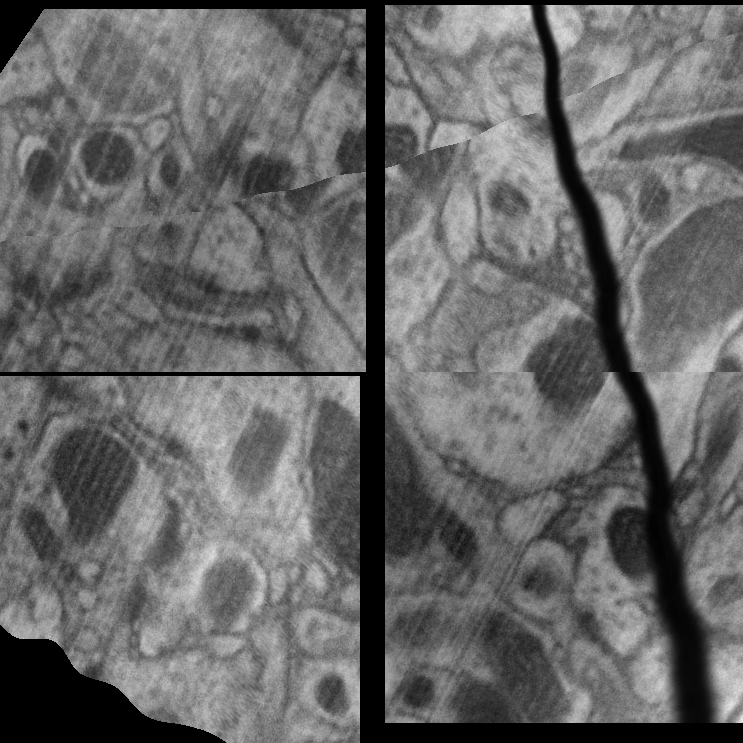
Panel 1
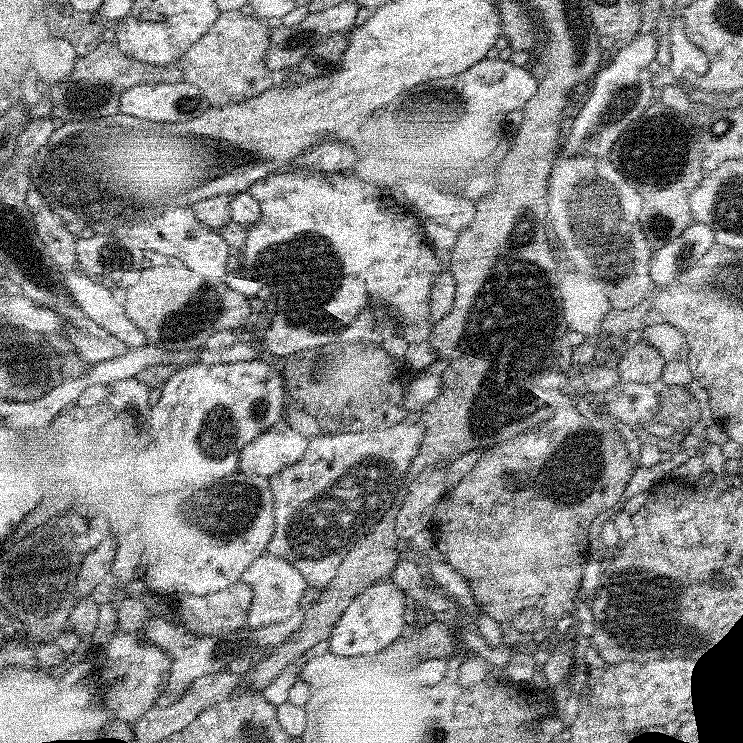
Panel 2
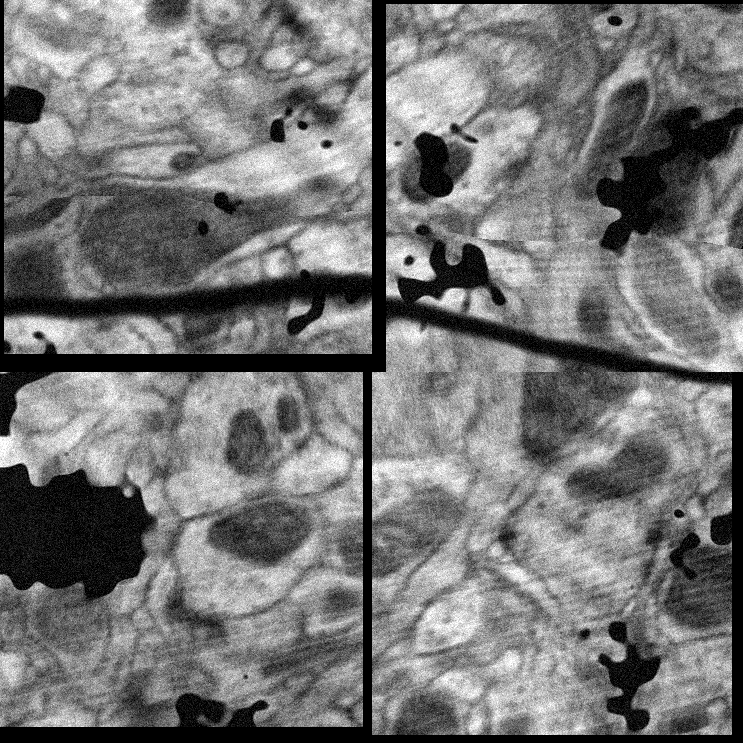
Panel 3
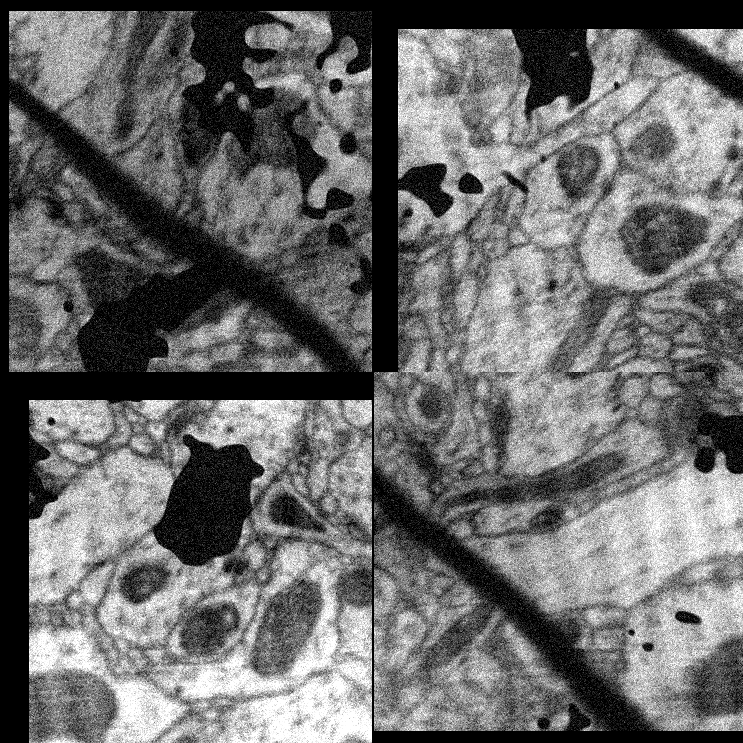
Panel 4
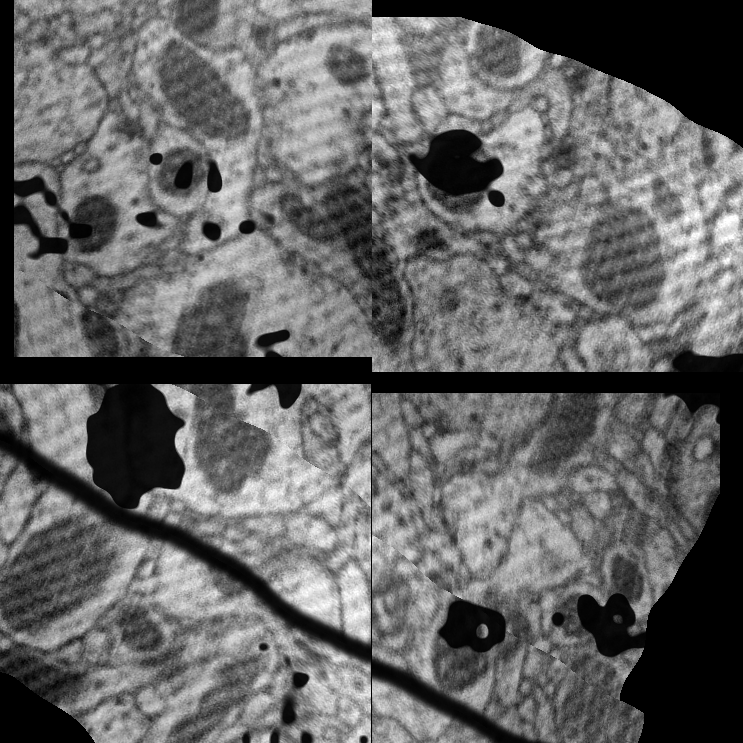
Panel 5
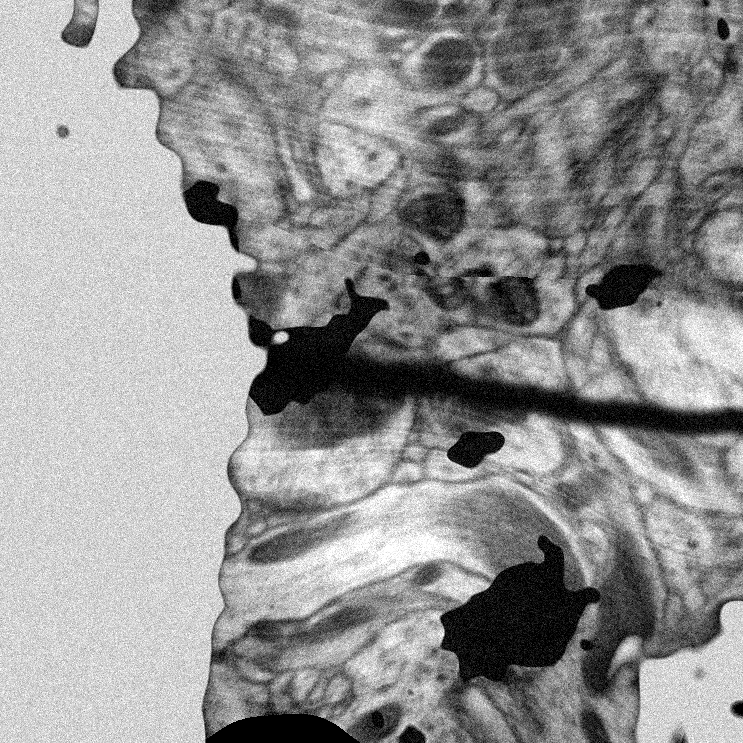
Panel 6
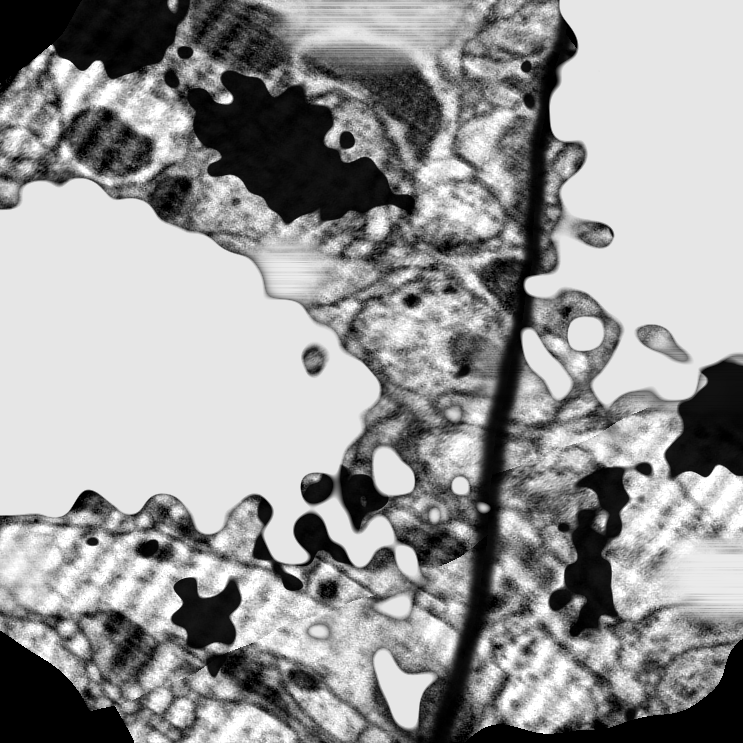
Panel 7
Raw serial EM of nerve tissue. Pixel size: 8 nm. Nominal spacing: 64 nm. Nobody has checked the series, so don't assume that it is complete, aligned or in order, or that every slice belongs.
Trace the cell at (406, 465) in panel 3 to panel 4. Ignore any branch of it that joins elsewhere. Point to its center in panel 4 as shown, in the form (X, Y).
(693, 134)

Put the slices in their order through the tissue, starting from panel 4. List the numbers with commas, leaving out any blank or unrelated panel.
4, 7, 5, 6, 1, 3, 2

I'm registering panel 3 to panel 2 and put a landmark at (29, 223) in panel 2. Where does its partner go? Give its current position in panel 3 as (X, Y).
(54, 280)

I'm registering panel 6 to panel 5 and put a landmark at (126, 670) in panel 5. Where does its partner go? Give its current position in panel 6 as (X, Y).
(616, 509)

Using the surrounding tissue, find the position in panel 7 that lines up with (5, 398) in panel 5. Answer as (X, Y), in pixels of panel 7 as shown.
(155, 649)

